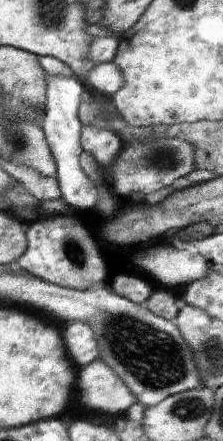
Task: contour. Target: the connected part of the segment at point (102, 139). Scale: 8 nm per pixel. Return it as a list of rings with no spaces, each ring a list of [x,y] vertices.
[[[81,126],[81,148],[90,153],[100,167],[107,166],[119,156],[122,140],[109,128]]]

